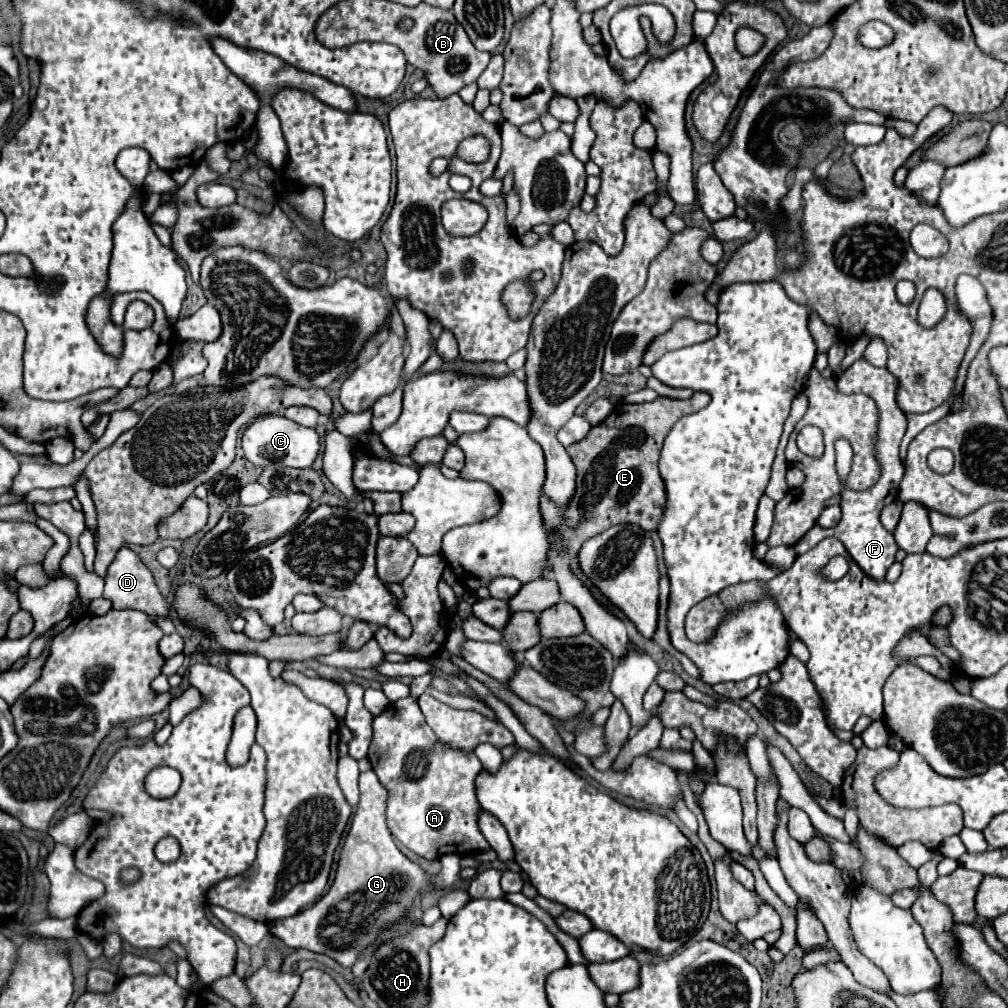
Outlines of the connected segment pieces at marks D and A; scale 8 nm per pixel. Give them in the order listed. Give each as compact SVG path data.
M127 546L123 550L117 550L113 562L107 568L103 598L107 598L111 602L113 610L139 610L139 612L145 612L153 618L155 616L169 616L169 608L171 608L171 604L161 596L159 588L155 586L151 570Z
M415 696L391 702L383 714L373 718L373 740L367 754L371 768L379 776L379 782L387 788L387 826L391 834L405 844L415 854L439 860L443 854L475 854L489 848L489 842L483 838L477 818L481 812L477 794L475 794L475 778L481 772L481 762L475 752L465 752L447 744L441 744L437 734L427 726L425 716L417 704Z

